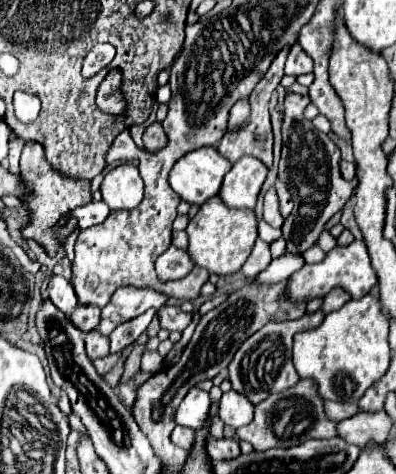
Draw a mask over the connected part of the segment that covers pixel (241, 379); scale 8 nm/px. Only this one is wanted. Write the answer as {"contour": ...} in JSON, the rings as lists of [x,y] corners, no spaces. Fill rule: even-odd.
{"contour":[[[318,309],[294,321],[270,321],[262,329],[258,329],[254,335],[250,335],[240,345],[232,363],[228,365],[228,381],[232,383],[232,389],[246,395],[254,405],[258,405],[268,395],[294,387],[300,381],[300,377],[292,365],[292,337],[298,331],[318,327],[322,321],[324,321],[324,311]]]}

